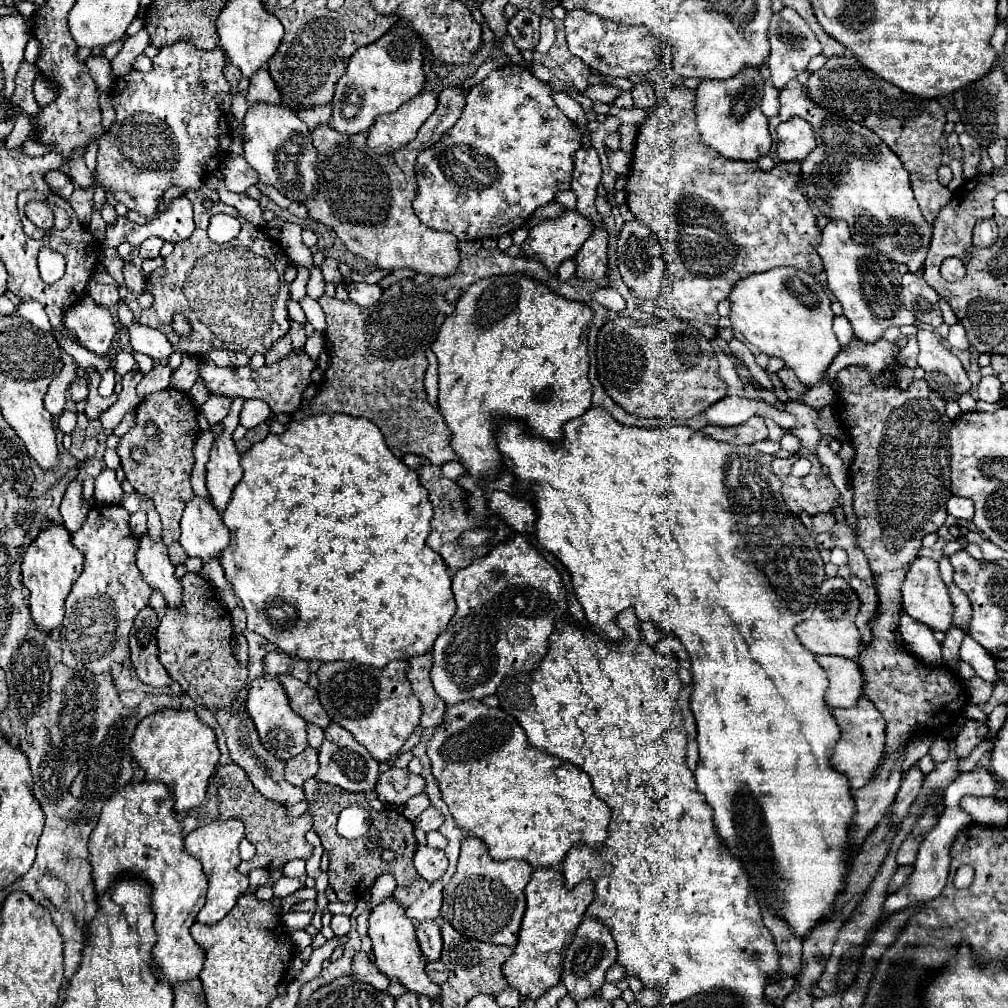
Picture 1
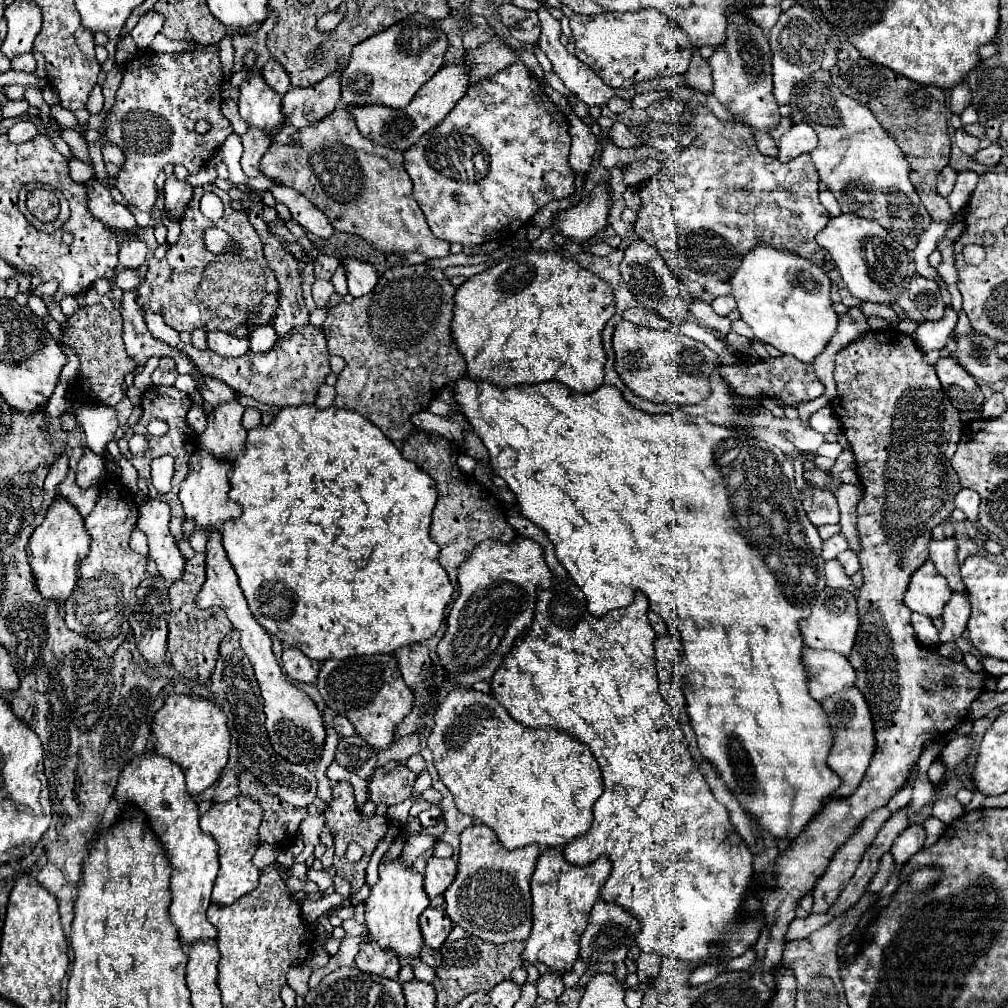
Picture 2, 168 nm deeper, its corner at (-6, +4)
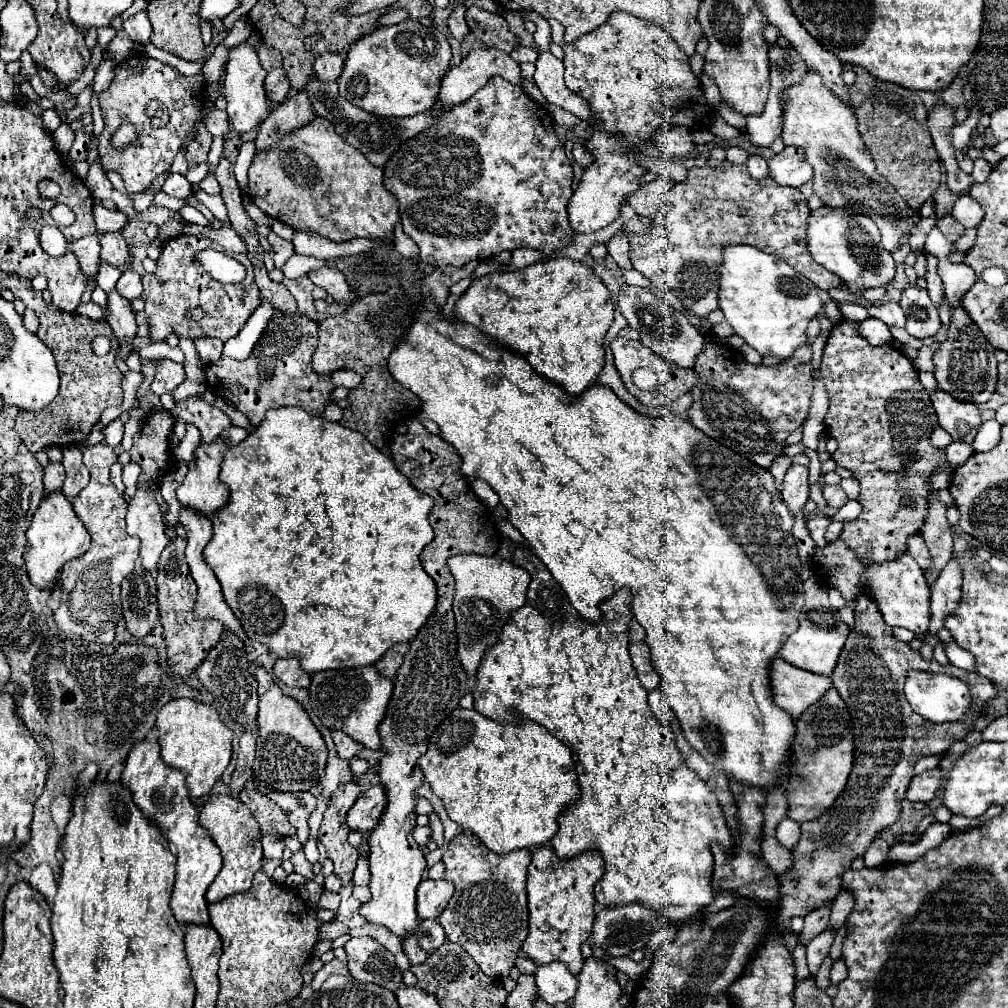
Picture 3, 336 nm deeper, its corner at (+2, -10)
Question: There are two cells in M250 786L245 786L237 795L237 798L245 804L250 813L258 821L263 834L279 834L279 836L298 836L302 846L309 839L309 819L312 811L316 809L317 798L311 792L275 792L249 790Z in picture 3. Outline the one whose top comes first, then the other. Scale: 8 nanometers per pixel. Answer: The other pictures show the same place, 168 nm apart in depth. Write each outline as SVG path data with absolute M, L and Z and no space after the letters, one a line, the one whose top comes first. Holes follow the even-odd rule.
M245 786L237 795L237 798L245 804L250 813L258 821L263 834L279 834L279 836L296 835L296 828L290 825L288 816L264 791L258 789L249 790L250 786Z
M264 791L276 805L288 816L290 825L296 828L296 836L302 846L309 839L309 819L312 811L316 809L317 798L311 792L275 792Z

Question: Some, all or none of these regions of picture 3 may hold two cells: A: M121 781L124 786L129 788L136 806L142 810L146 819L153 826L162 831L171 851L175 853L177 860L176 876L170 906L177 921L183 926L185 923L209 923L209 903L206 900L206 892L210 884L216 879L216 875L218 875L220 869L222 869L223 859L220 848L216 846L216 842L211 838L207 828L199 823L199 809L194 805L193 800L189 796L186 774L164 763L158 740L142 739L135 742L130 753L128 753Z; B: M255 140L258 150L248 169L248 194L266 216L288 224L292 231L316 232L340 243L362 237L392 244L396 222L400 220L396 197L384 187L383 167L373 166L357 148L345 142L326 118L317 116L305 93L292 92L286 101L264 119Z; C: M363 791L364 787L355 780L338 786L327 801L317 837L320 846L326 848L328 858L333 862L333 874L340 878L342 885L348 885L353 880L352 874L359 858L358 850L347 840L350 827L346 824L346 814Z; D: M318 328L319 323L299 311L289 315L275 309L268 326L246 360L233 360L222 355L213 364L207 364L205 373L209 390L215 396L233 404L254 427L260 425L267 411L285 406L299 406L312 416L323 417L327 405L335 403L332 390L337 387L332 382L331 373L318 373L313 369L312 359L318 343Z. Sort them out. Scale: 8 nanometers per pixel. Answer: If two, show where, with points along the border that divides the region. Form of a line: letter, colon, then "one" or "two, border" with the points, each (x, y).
A: one
B: two, border (316, 116), (303, 125), (286, 132), (276, 142), (258, 152)
C: one
D: one

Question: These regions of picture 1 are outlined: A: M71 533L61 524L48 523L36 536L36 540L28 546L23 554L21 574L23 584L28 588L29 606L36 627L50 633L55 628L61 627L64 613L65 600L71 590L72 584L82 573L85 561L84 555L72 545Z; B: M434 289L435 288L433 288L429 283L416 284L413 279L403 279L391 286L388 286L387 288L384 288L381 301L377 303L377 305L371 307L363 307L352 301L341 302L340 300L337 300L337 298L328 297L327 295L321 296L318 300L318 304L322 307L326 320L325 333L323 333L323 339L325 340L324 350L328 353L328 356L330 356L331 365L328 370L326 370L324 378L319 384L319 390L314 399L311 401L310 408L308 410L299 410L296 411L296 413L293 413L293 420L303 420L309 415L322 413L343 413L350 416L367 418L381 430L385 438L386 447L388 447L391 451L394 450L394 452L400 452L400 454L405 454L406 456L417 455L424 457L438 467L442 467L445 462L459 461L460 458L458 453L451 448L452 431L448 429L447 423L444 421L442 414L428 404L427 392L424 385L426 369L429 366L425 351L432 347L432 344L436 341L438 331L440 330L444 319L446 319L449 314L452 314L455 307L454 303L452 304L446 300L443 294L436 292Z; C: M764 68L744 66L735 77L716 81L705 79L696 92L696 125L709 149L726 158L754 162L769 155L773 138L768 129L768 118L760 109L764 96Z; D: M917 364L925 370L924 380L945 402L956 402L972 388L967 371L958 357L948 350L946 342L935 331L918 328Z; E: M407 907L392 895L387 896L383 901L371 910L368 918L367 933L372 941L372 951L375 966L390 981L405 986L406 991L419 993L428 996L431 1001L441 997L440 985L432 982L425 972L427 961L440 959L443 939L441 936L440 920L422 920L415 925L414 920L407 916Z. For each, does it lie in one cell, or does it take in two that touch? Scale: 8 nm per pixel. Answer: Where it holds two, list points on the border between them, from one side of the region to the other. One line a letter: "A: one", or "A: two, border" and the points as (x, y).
A: one
B: one
C: one
D: one
E: two, border (416, 925), (414, 928), (415, 937), (421, 953), (427, 960)

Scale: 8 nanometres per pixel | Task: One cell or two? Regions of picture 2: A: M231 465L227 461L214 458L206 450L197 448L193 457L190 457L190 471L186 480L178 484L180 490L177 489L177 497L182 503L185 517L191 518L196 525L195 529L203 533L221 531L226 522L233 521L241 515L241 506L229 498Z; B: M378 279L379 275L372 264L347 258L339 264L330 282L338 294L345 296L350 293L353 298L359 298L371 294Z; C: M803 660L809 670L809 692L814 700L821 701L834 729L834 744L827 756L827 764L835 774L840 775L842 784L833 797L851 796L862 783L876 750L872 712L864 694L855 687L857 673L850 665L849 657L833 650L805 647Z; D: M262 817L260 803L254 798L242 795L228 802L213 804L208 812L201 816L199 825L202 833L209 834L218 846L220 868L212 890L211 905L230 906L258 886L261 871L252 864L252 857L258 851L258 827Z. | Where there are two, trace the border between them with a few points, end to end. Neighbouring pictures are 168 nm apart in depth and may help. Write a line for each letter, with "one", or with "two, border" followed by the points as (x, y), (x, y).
A: one
B: two, border (342, 262), (345, 277), (349, 292)
C: two, border (854, 687), (841, 689), (820, 700)
D: one

